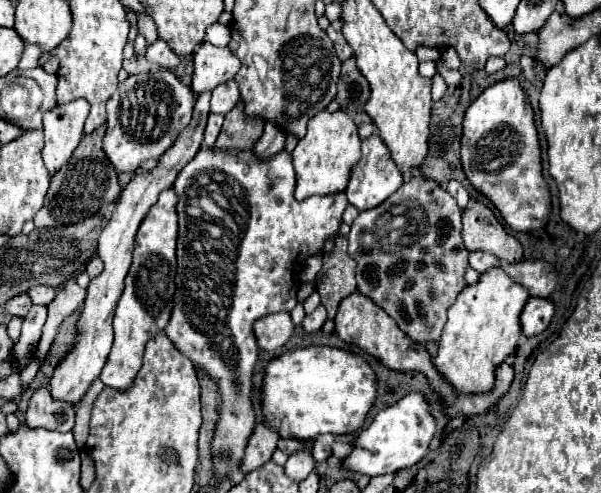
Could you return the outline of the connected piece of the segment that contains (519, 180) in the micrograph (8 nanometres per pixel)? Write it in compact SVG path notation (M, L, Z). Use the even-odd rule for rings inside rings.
M517 79L487 87L465 113L461 161L467 179L487 195L515 231L543 229L551 215L551 191L543 177L535 113Z

